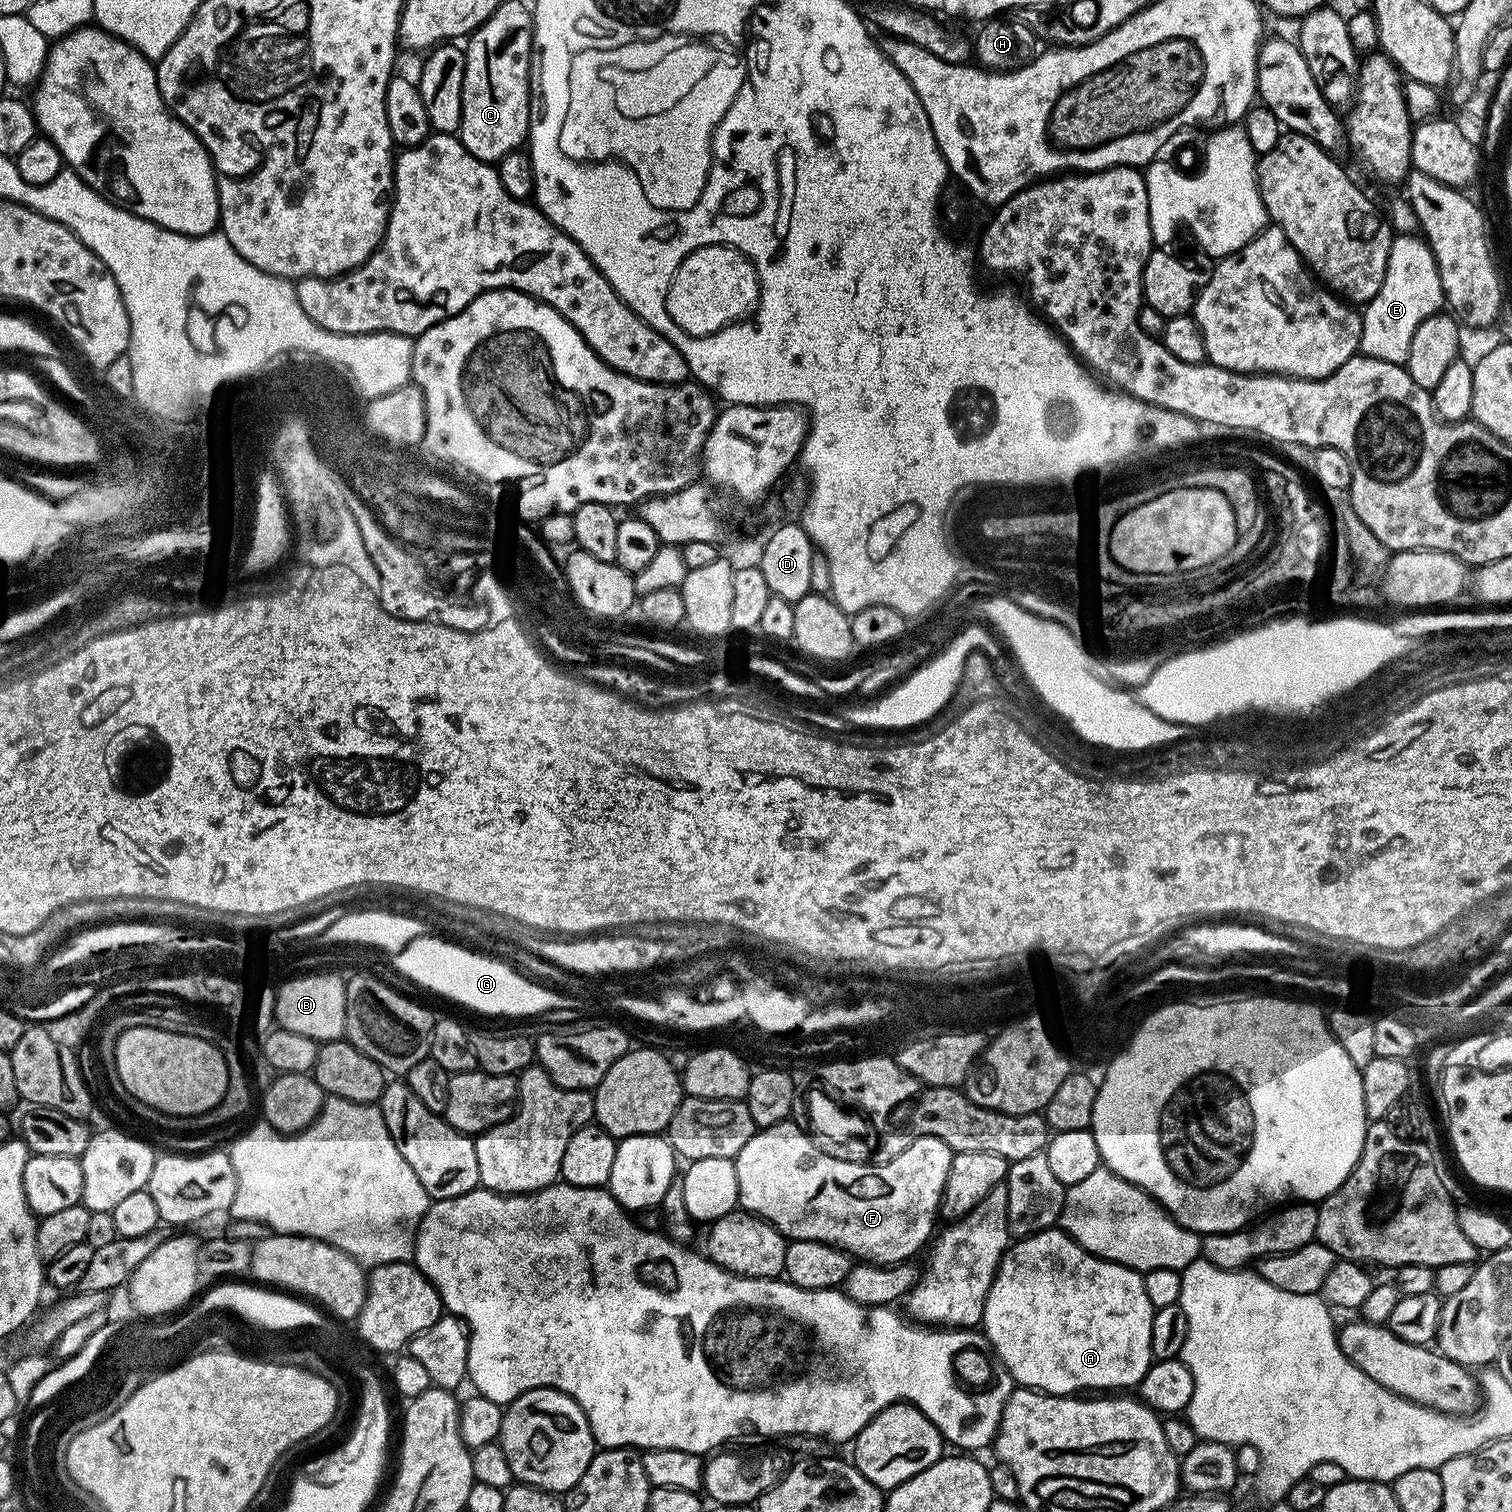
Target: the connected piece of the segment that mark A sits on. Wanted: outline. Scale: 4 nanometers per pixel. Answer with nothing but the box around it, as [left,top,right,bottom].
[982,1227,1154,1396]

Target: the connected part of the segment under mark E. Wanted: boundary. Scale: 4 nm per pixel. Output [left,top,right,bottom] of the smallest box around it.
[1360,234,1445,365]

